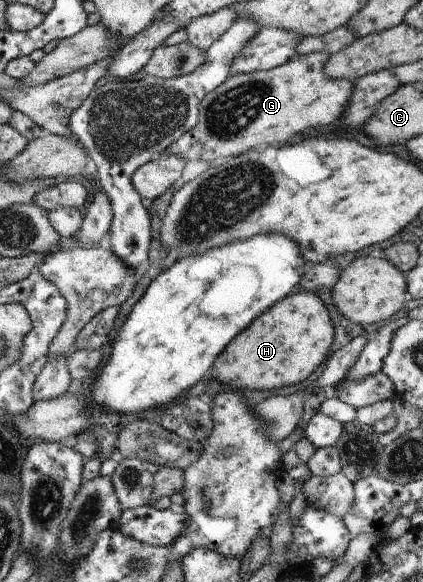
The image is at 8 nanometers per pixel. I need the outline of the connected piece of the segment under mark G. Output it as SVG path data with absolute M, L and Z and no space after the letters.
M317 51L296 55L274 69L231 76L202 100L198 126L171 143L166 151L182 156L186 162L214 164L246 154L253 147L259 149L259 145L281 145L297 133L338 124L350 107L356 84L351 79L327 76L325 67L329 61L327 53Z

